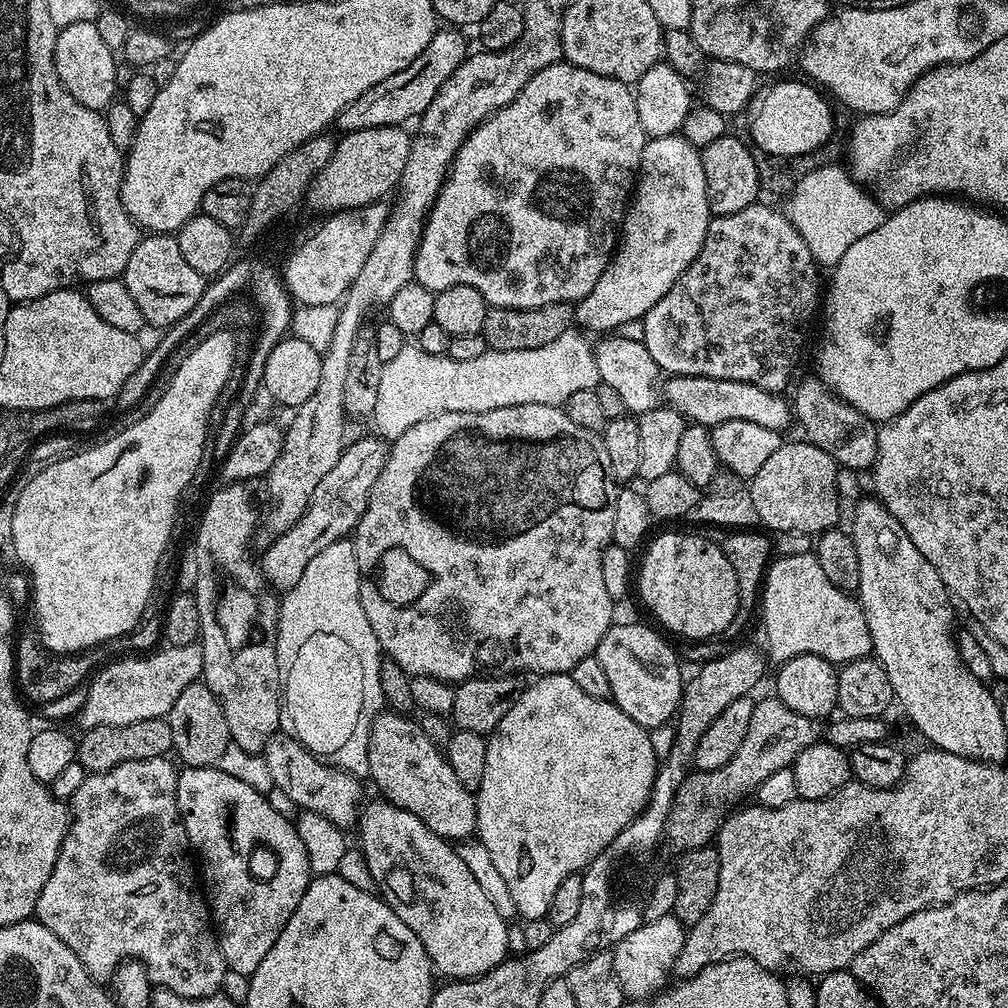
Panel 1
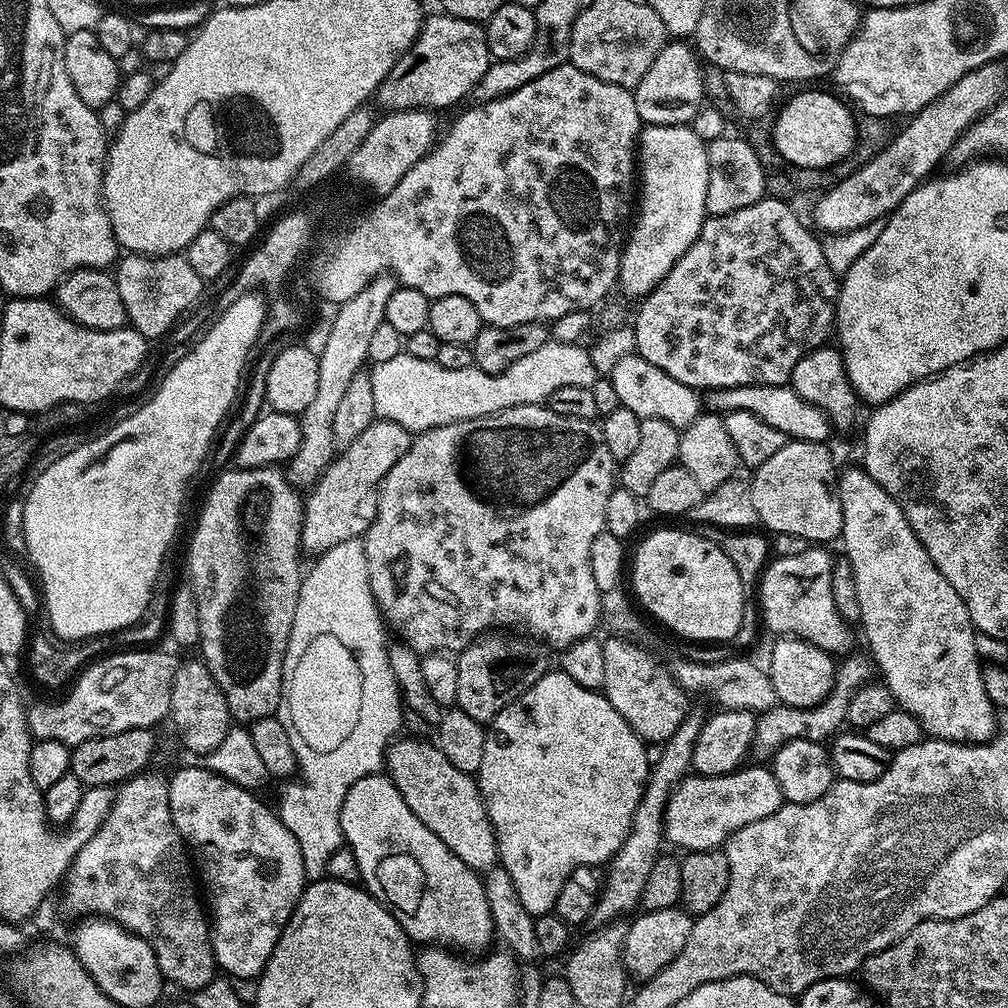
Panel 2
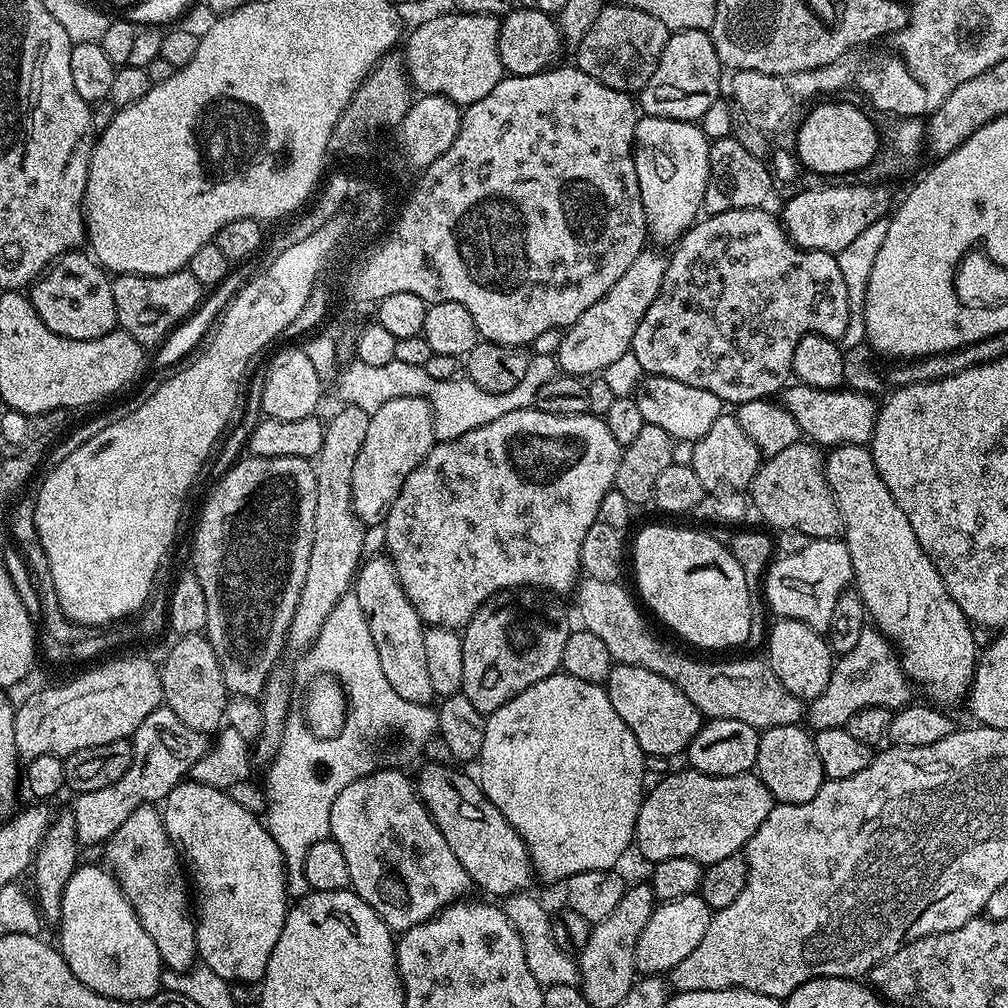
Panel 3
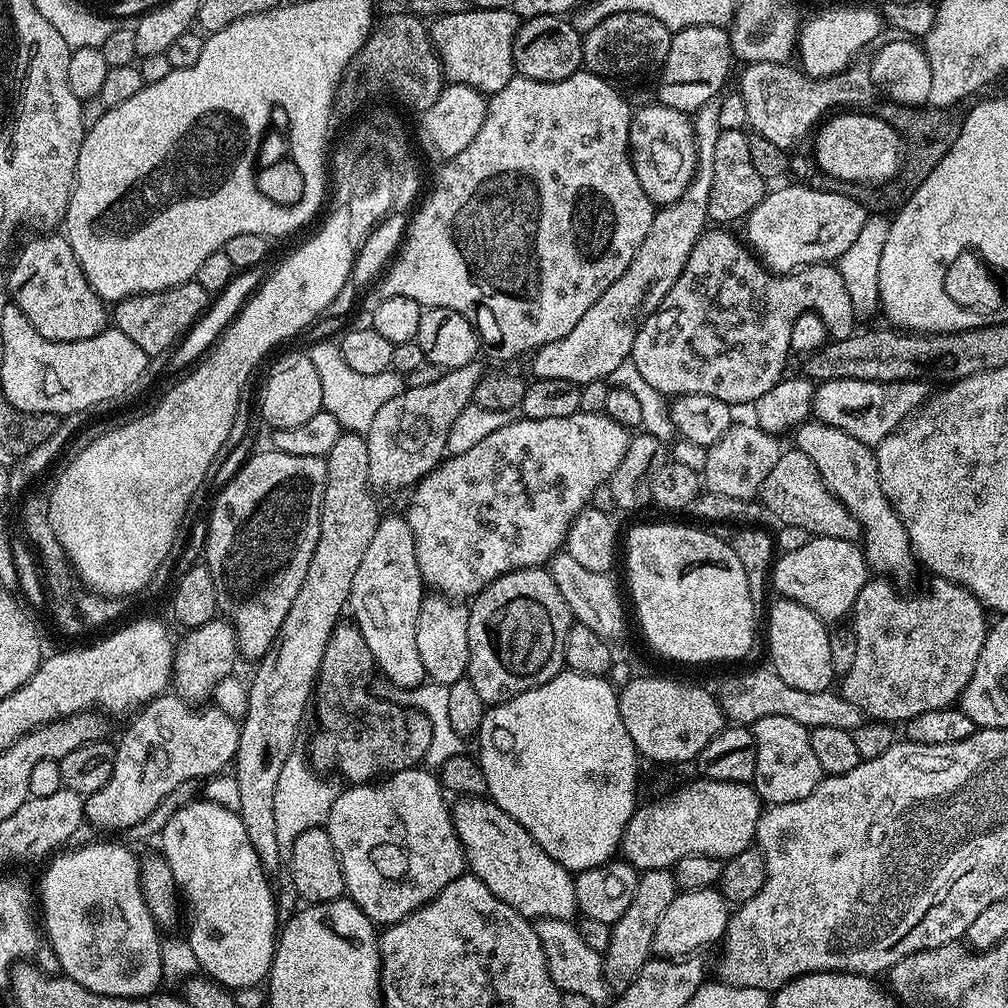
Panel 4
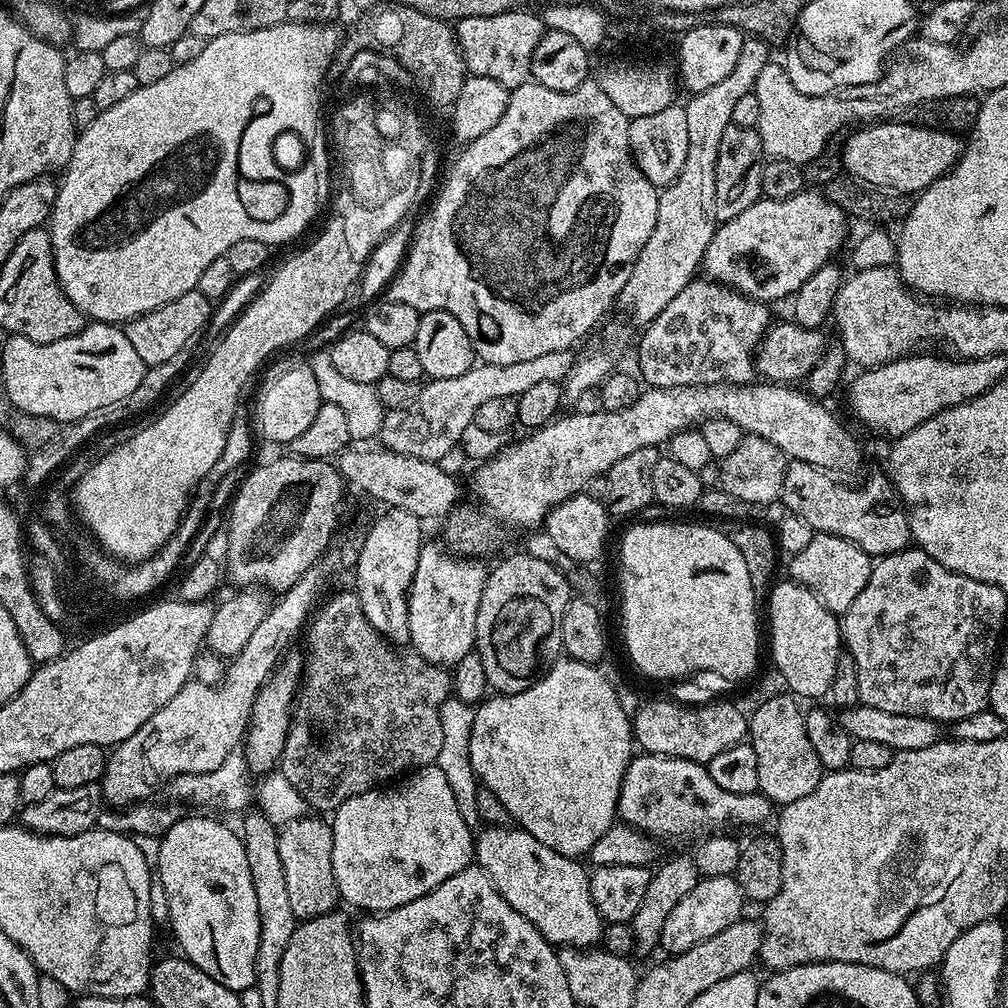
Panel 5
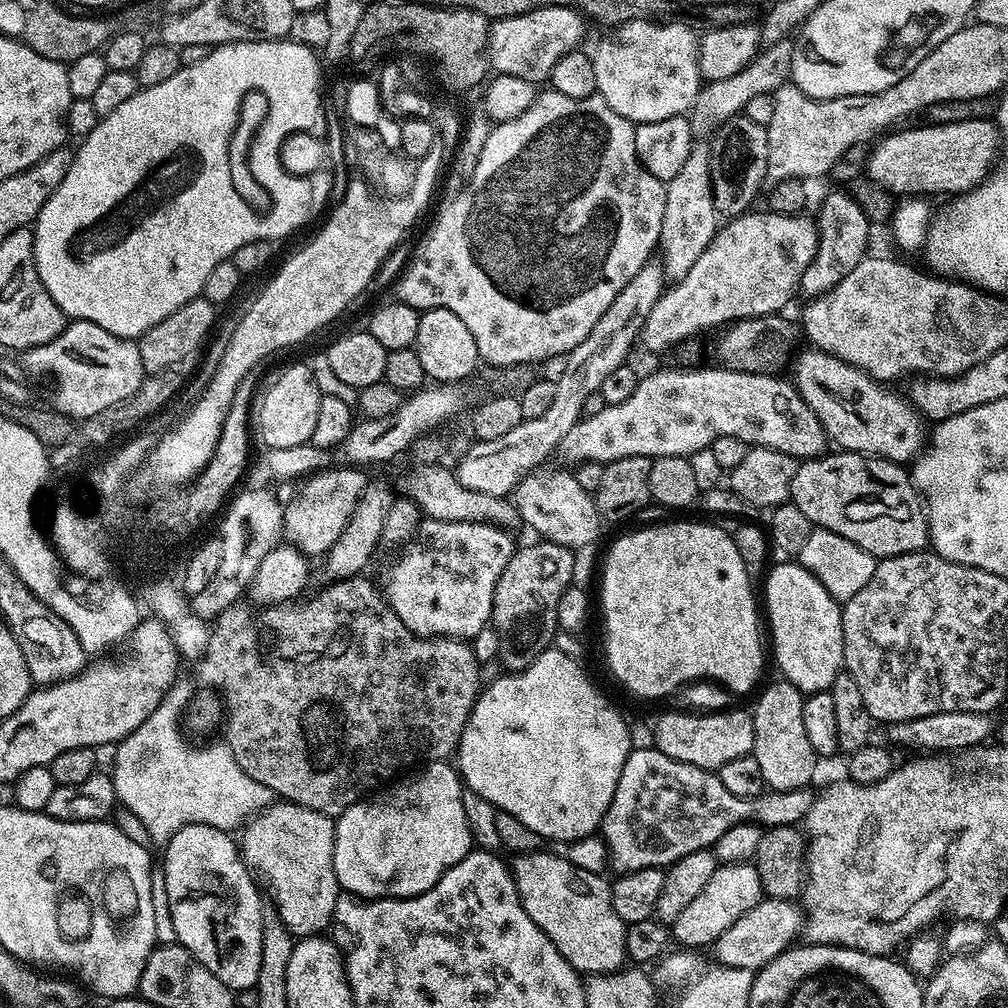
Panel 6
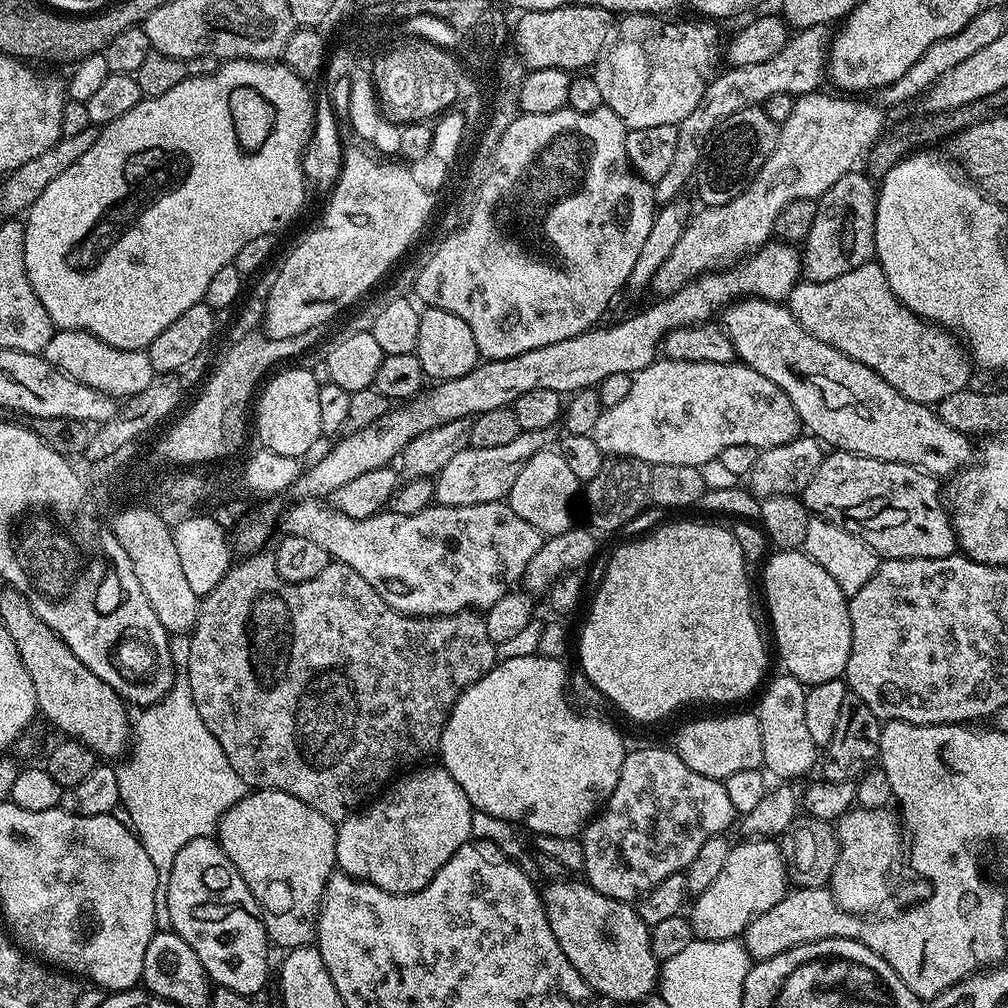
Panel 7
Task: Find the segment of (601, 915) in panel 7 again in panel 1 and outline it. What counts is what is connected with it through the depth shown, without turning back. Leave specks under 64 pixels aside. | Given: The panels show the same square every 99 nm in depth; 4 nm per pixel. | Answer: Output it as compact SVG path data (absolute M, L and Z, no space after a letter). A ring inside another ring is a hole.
M382 710L374 718L368 739L368 770L381 797L394 806L414 814L431 832L443 836L449 842L464 842L476 830L476 798L473 789L458 782L458 774L448 765L445 755L426 738L419 723L411 715L400 715L391 710Z

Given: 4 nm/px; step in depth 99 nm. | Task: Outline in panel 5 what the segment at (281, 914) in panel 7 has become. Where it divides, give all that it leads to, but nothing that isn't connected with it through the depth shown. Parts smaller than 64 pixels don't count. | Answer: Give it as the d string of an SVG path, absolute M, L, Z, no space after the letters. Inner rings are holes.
M306 814L294 822L283 825L278 832L278 855L282 858L282 871L286 874L286 891L297 921L324 916L337 907L340 891L334 878L334 834L331 823L316 814Z

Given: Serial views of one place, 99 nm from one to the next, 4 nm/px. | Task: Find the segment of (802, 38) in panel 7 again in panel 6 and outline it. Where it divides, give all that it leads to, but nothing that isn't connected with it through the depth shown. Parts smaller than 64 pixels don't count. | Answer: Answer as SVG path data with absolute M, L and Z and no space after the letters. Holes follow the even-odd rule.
M787 39L779 40L777 44L767 45L742 70L738 70L738 74L733 74L730 78L707 81L698 92L690 111L693 133L700 138L704 138L704 135L707 137L709 133L715 133L716 129L727 120L741 115L750 98L767 92L775 93L777 88L789 83L792 49L793 45Z

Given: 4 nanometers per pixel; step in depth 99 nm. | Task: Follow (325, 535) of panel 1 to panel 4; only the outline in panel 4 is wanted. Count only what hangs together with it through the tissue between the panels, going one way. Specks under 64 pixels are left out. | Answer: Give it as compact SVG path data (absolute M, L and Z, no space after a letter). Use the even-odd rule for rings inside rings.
M473 362L445 371L444 377L430 386L405 387L396 397L379 407L366 433L370 454L368 483L373 489L411 489L445 459L451 427L460 412L473 403L476 395L476 383L482 375L478 365Z

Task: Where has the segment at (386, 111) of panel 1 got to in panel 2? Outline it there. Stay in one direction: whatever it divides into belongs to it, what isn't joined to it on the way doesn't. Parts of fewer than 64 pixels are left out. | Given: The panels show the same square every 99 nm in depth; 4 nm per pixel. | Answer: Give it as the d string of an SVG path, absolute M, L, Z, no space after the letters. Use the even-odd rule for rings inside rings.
M429 15L420 26L418 38L408 48L390 74L380 83L374 97L388 112L408 112L411 108L437 110L452 108L463 96L471 97L493 58L488 53L484 24L457 16Z

